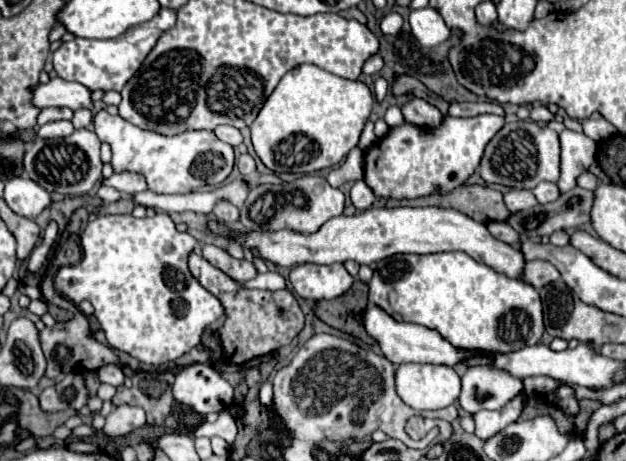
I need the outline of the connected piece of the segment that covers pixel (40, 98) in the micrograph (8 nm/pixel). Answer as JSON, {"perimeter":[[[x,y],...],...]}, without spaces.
{"perimeter":[[[51,78],[47,84],[37,84],[31,90],[31,104],[35,108],[47,106],[67,106],[71,110],[77,108],[91,108],[89,90],[77,82],[67,82],[63,78]]]}

